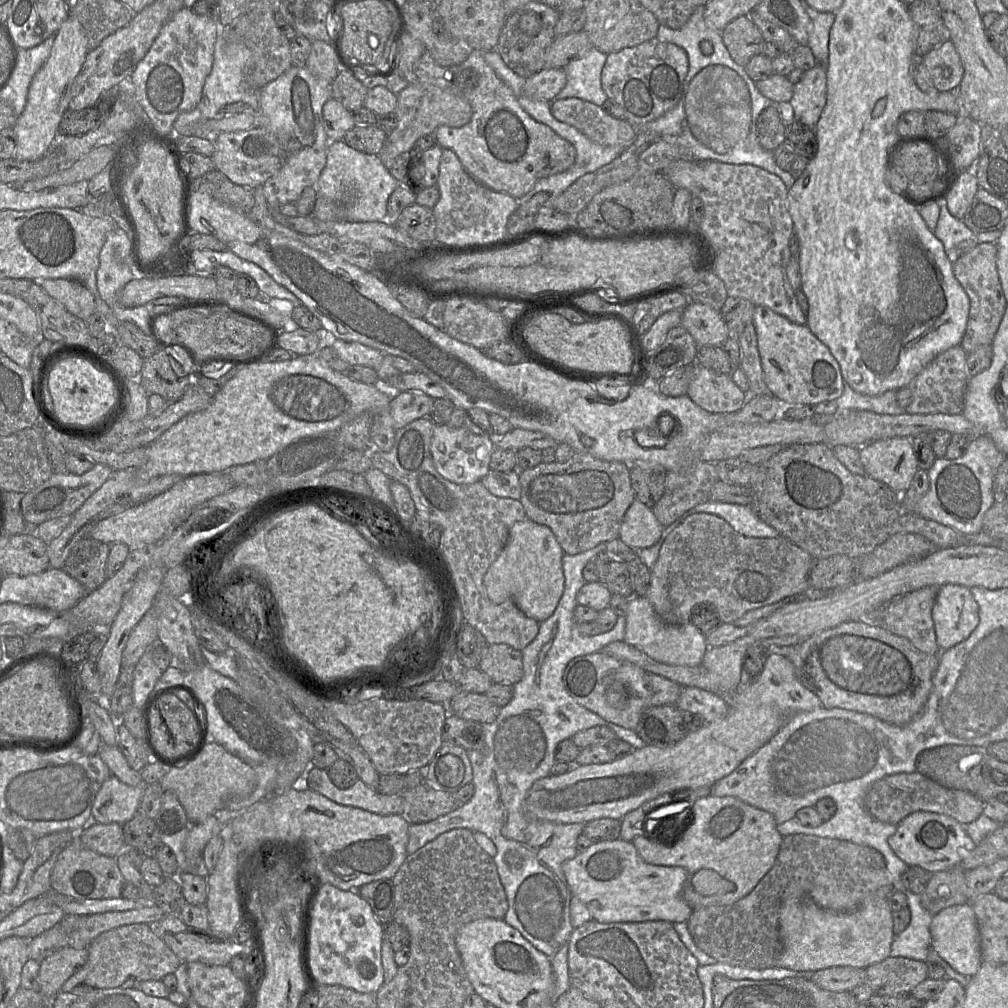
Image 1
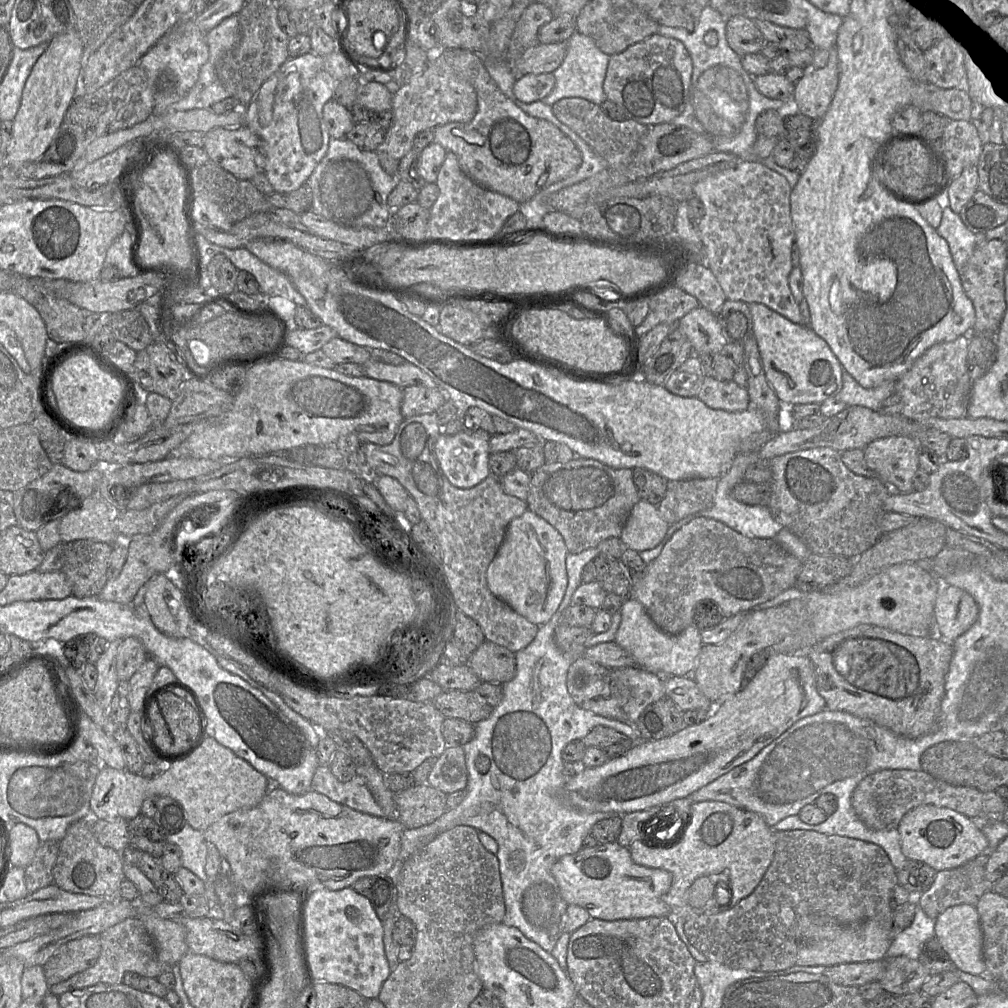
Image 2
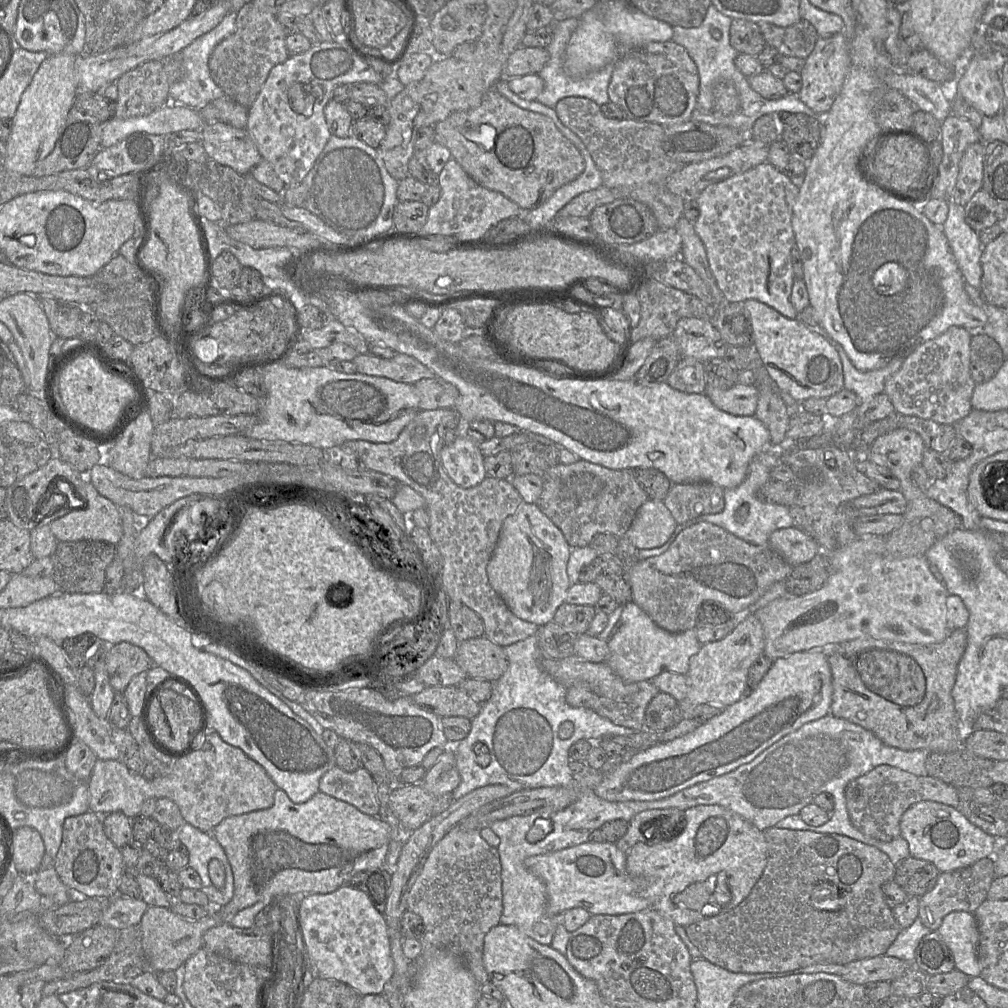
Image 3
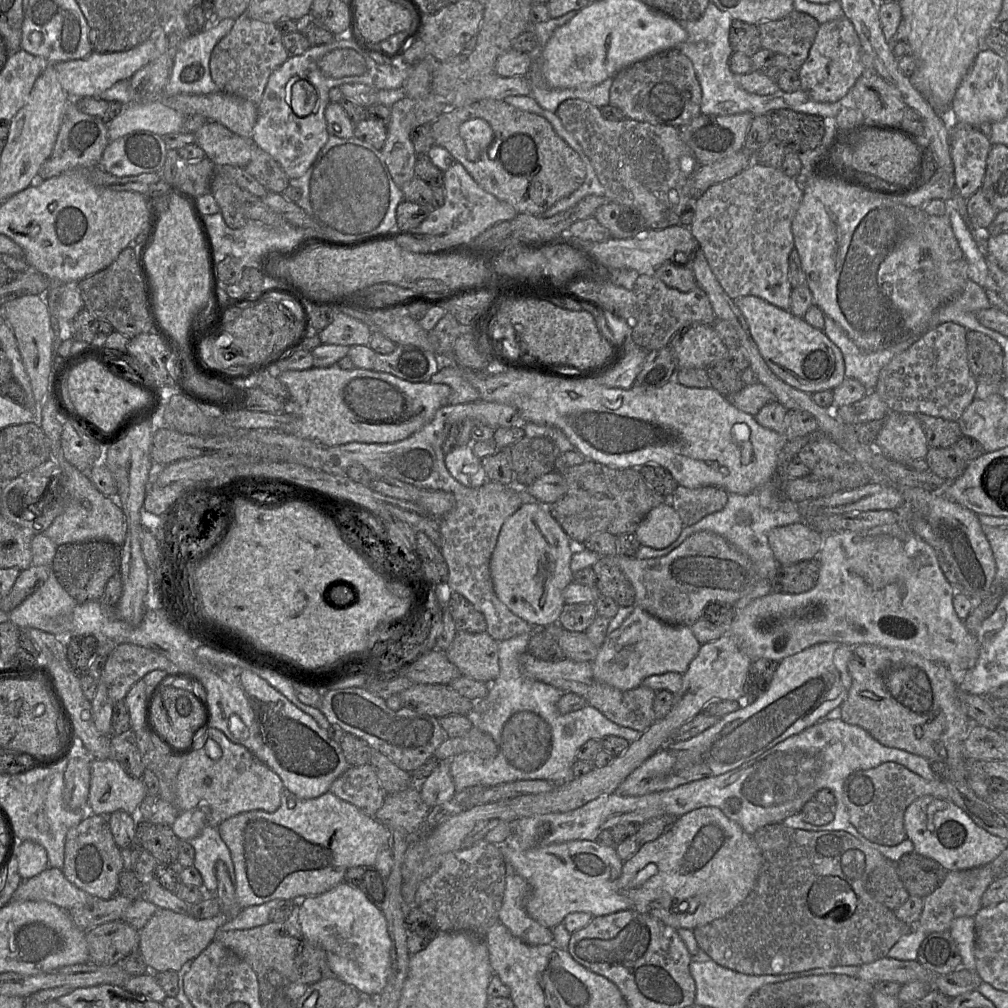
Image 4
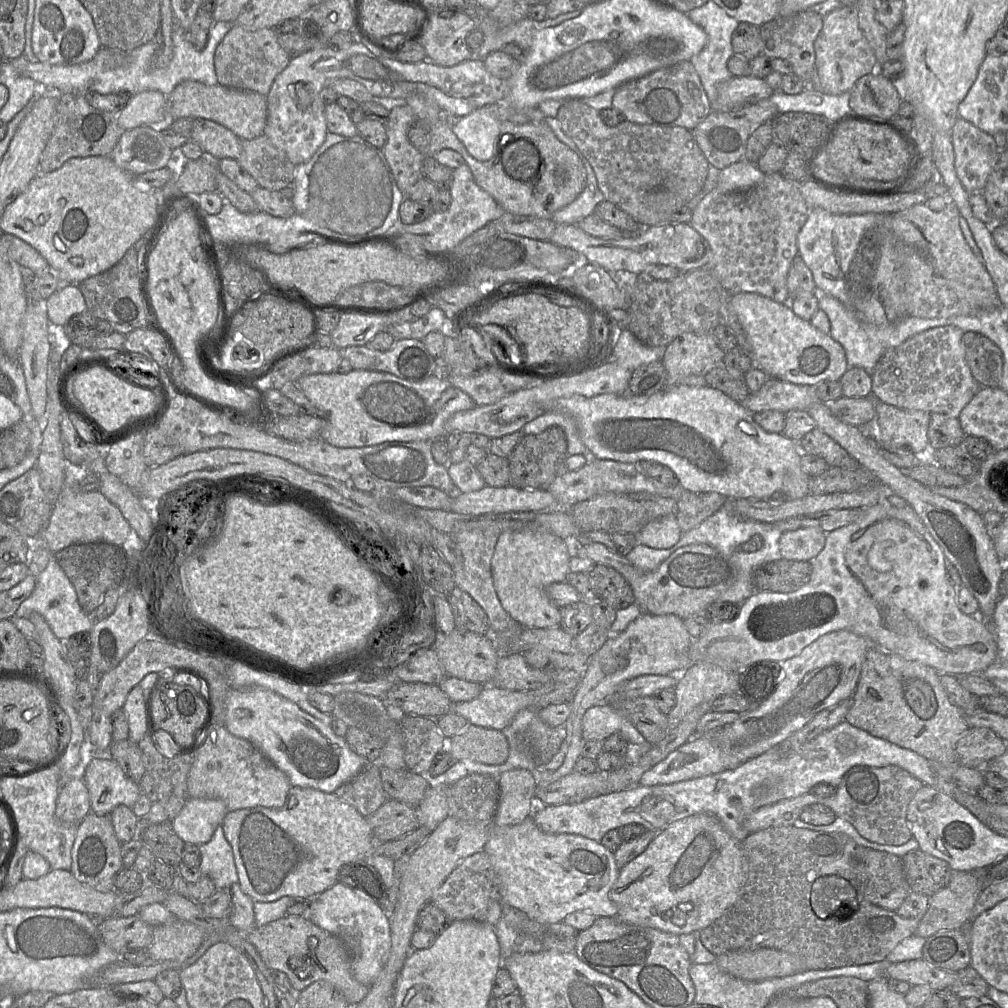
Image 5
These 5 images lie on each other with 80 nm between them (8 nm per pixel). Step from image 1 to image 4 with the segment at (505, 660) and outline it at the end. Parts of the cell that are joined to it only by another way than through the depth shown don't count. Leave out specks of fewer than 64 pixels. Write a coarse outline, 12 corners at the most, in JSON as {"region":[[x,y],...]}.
{"region":[[457,631],[445,654],[463,676],[491,684],[498,642]]}

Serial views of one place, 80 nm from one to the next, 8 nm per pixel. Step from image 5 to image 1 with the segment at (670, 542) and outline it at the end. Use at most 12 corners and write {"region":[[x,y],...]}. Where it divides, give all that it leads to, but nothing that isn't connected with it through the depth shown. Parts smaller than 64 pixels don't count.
{"region":[[635,499],[618,538],[638,550],[654,545],[663,528]]}

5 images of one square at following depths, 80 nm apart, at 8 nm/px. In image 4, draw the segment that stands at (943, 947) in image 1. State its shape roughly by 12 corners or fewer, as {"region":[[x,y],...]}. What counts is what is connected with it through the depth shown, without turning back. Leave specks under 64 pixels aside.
{"region":[[974,917],[954,919],[949,932],[961,967],[976,971]]}

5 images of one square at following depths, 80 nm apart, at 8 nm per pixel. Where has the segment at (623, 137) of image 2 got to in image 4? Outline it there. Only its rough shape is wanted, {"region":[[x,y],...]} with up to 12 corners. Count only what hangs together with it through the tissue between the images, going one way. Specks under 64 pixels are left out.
{"region":[[556,111],[607,201],[680,224],[702,166],[679,127]]}

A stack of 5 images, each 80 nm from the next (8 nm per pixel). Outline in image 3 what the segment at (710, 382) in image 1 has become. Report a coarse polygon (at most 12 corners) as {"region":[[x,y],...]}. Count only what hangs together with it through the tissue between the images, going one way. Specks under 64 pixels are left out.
{"region":[[707,384],[704,393],[717,408],[736,416],[753,416],[757,385],[727,389]]}

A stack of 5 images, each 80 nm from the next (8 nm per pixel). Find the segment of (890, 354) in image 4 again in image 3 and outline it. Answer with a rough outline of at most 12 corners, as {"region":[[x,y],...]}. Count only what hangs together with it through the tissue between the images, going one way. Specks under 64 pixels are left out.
{"region":[[831,341],[841,359],[843,388],[859,403],[883,393],[888,378],[905,361],[875,370],[853,366],[843,347]]}

